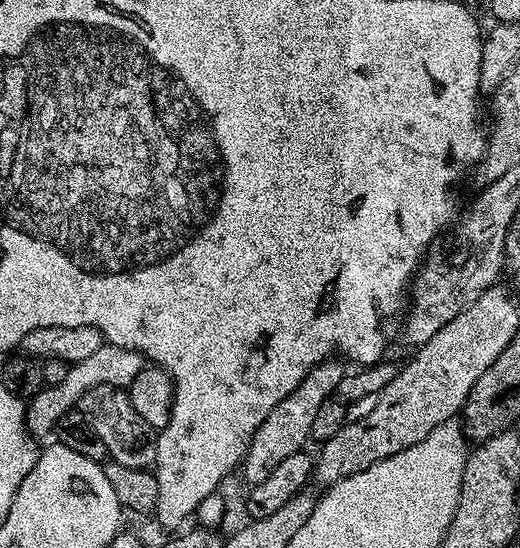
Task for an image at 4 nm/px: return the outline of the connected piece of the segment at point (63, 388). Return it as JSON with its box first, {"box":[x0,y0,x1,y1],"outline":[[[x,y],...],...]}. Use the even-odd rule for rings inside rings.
{"box":[27,343,145,434],"outline":[[[104,343],[97,351],[93,351],[93,355],[89,355],[89,359],[74,362],[68,368],[65,379],[61,379],[61,383],[46,386],[30,398],[27,405],[28,430],[36,434],[43,433],[46,429],[54,430],[61,418],[78,406],[79,400],[85,395],[87,389],[93,388],[100,382],[110,383],[116,387],[130,387],[133,379],[137,379],[137,375],[144,367],[145,358],[136,349]]]}

